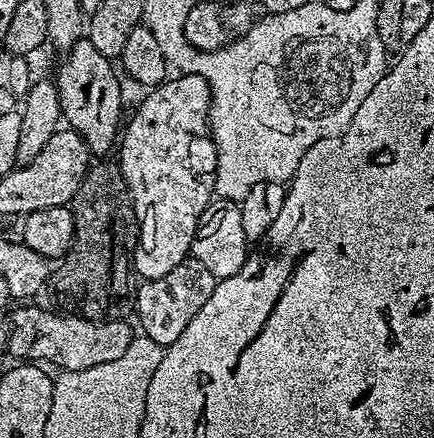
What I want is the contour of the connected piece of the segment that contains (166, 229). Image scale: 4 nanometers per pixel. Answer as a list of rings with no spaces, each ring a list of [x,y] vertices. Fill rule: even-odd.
[[[181,73],[167,78],[166,82],[159,83],[157,87],[147,90],[146,95],[142,99],[142,104],[134,111],[134,116],[127,118],[124,123],[124,130],[120,135],[120,146],[116,151],[116,162],[122,168],[122,175],[126,178],[126,184],[130,190],[130,200],[134,203],[134,211],[138,214],[138,244],[134,246],[134,254],[132,256],[132,267],[135,272],[142,274],[143,280],[159,279],[164,277],[164,273],[176,269],[176,265],[180,265],[180,261],[184,261],[190,255],[190,246],[196,237],[196,229],[200,221],[200,213],[204,213],[204,209],[215,198],[214,174],[216,173],[216,165],[218,164],[218,150],[214,144],[214,136],[210,134],[210,90],[206,84],[206,79],[199,75],[184,75]]]

